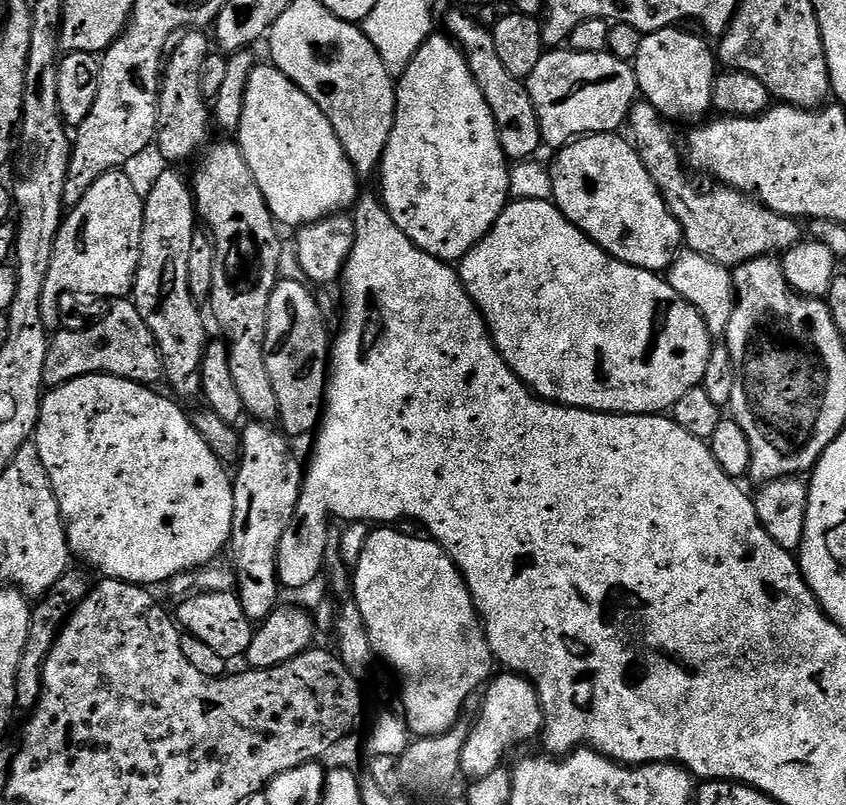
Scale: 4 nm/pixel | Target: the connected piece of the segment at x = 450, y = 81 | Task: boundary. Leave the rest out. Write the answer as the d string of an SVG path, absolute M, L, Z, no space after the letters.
M432 34L424 45L417 50L412 60L403 67L398 76L394 126L390 130L390 138L386 142L386 150L380 160L378 169L378 177L380 176L380 189L378 189L378 192L382 197L384 209L390 214L390 218L398 226L398 230L402 230L402 234L406 234L406 238L410 238L410 242L414 242L414 246L418 246L423 252L439 260L459 262L463 260L467 252L474 250L478 246L478 242L482 242L484 235L491 230L494 222L498 222L498 218L508 207L510 203L510 193L508 191L510 186L509 167L510 161L502 150L502 142L498 142L498 129L494 122L494 114L490 110L482 90L478 90L478 82L474 82L466 58L460 53L458 45L447 35L441 34L441 36L438 36L438 34Z

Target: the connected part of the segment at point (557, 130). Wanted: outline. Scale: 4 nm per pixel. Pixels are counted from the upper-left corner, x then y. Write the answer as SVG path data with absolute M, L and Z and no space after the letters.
M548 50L526 77L528 93L540 123L540 138L552 150L582 136L616 134L625 127L632 105L637 103L636 74L628 64L608 52L582 54L571 50Z

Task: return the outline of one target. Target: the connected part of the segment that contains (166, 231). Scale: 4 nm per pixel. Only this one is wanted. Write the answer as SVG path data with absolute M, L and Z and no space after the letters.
M180 172L162 173L153 182L152 189L146 192L140 261L130 296L138 314L142 314L142 322L150 326L154 342L158 342L164 367L163 379L172 383L177 397L201 395L200 367L204 347L210 339L210 333L204 329L204 316L196 309L199 308L197 301L190 294L186 274L190 242L194 242L197 231L196 198L189 177Z

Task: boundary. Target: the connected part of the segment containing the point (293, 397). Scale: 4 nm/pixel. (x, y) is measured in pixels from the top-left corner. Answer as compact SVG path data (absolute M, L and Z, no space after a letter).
M287 278L277 283L268 307L268 329L264 343L266 370L270 370L270 382L274 386L274 394L278 394L279 423L284 424L283 431L292 438L317 431L324 411L326 373L330 367L330 336L328 340L328 332L324 329L324 316L320 313L315 298L308 293L309 285L304 284L299 284L296 280L287 280Z

